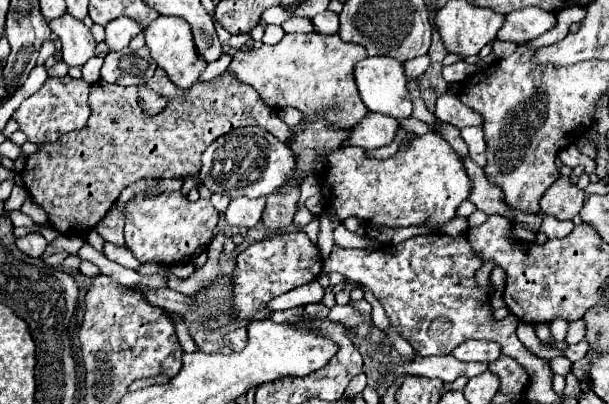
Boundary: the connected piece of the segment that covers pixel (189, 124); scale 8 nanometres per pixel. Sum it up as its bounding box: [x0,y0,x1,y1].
[22,69,294,237]

